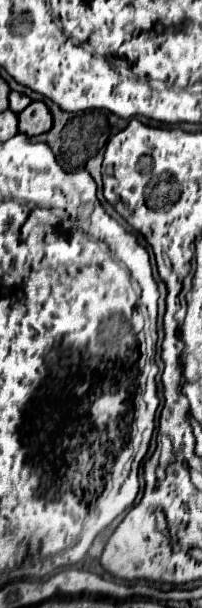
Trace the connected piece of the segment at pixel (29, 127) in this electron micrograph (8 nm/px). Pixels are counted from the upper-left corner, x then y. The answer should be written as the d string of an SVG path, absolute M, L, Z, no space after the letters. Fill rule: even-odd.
M31 102L21 114L19 114L19 132L27 136L37 136L53 126L53 116L45 102Z

